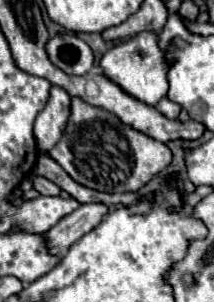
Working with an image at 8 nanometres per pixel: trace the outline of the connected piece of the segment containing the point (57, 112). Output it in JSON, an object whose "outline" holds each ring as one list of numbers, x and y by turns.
{"outline":[[52,85,48,103,34,121,34,137,40,151,46,153,46,149,52,149,58,143,68,113,70,113,70,95,62,87]]}

